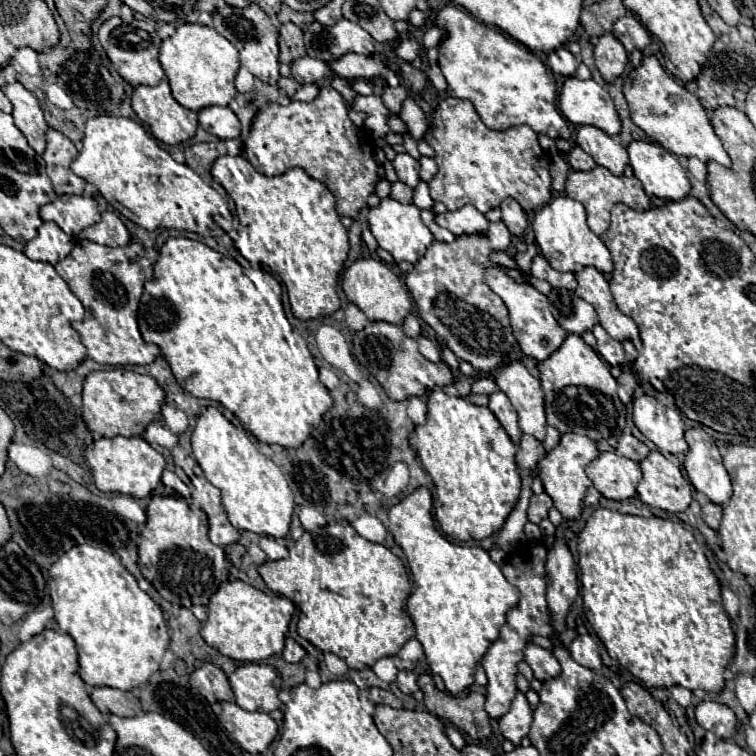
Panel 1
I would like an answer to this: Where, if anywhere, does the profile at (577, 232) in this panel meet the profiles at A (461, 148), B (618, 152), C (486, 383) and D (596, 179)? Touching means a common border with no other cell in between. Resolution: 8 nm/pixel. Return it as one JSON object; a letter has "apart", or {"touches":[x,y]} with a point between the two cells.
{"A":{"touches":[544,204]},"B":"apart","C":"apart","D":{"touches":[585,213]}}

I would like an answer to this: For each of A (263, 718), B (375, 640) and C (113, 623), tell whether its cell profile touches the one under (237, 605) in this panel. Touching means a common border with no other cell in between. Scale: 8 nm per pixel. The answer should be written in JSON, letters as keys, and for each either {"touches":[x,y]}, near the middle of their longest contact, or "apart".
{"A":"apart","B":{"touches":[286,597]},"C":"apart"}

